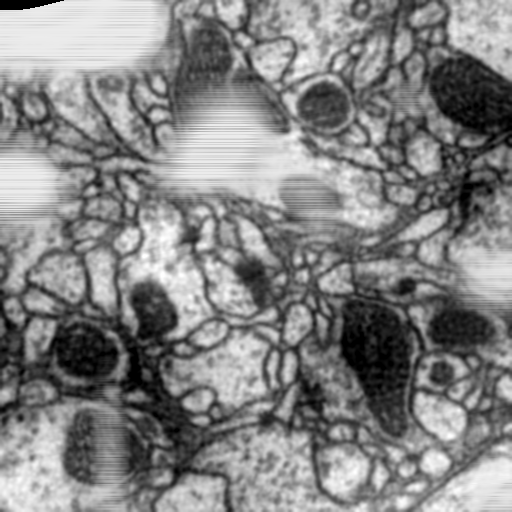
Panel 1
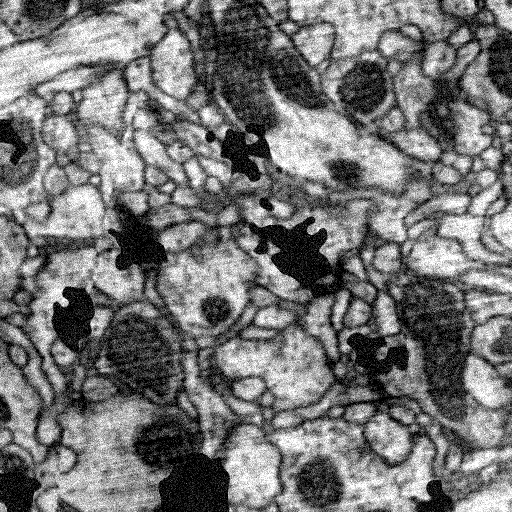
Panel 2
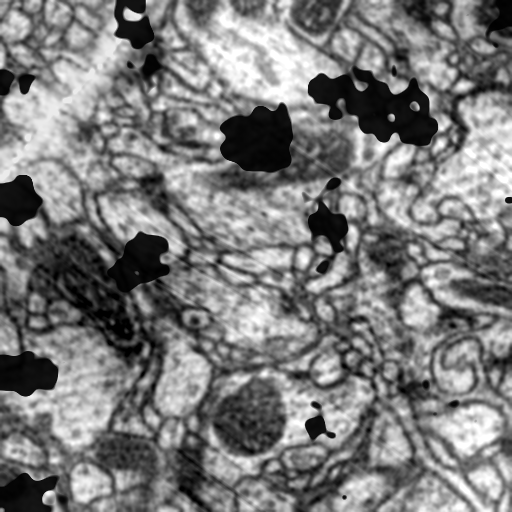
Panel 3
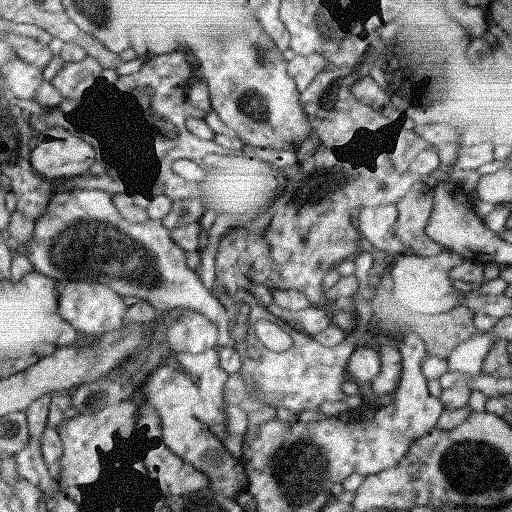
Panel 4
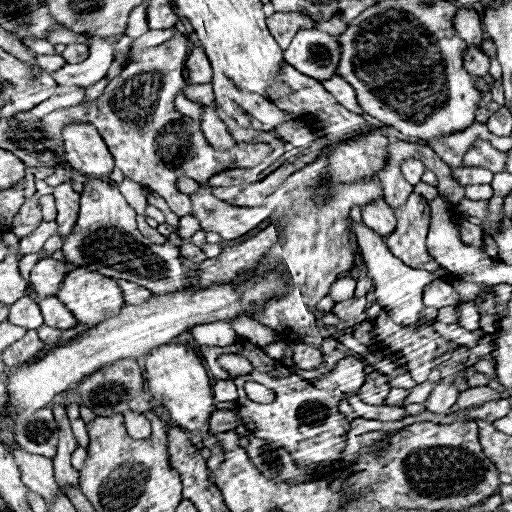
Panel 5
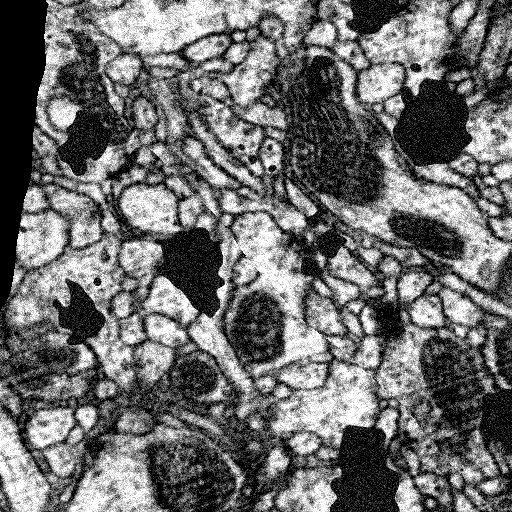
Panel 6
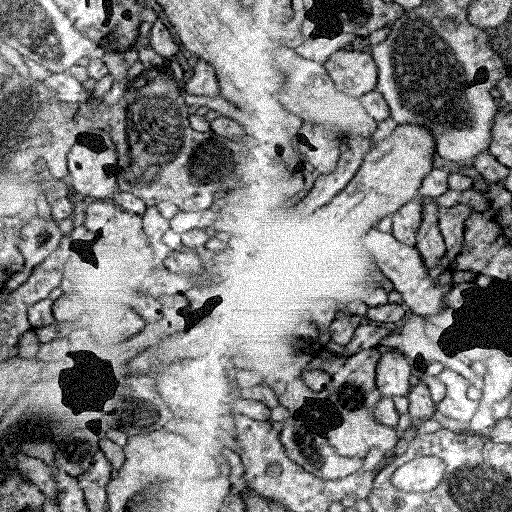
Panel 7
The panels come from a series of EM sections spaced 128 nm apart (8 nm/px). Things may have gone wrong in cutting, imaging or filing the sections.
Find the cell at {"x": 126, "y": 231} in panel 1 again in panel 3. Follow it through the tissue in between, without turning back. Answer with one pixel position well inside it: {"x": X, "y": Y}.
{"x": 130, "y": 167}

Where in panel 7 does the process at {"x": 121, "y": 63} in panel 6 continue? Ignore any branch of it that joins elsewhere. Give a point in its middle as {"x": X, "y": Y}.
{"x": 97, "y": 69}

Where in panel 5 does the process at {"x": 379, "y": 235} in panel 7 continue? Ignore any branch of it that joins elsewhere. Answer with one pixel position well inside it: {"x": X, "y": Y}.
{"x": 401, "y": 290}

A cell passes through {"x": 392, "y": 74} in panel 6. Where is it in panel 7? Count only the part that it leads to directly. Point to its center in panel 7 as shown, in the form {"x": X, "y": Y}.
{"x": 318, "y": 49}

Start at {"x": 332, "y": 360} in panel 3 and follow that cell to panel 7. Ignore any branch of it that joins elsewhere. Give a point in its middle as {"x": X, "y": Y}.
{"x": 393, "y": 380}

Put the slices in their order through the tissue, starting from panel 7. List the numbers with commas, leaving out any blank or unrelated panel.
7, 5, 4, 3, 2, 1, 6

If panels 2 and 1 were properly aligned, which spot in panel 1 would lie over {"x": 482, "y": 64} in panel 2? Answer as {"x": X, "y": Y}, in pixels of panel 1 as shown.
{"x": 436, "y": 86}

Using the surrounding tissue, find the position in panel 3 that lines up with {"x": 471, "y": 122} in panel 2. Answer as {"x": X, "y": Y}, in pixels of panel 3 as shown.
{"x": 436, "y": 55}

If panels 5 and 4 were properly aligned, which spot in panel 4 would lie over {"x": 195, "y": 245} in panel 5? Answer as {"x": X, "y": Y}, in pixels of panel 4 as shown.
{"x": 189, "y": 228}

